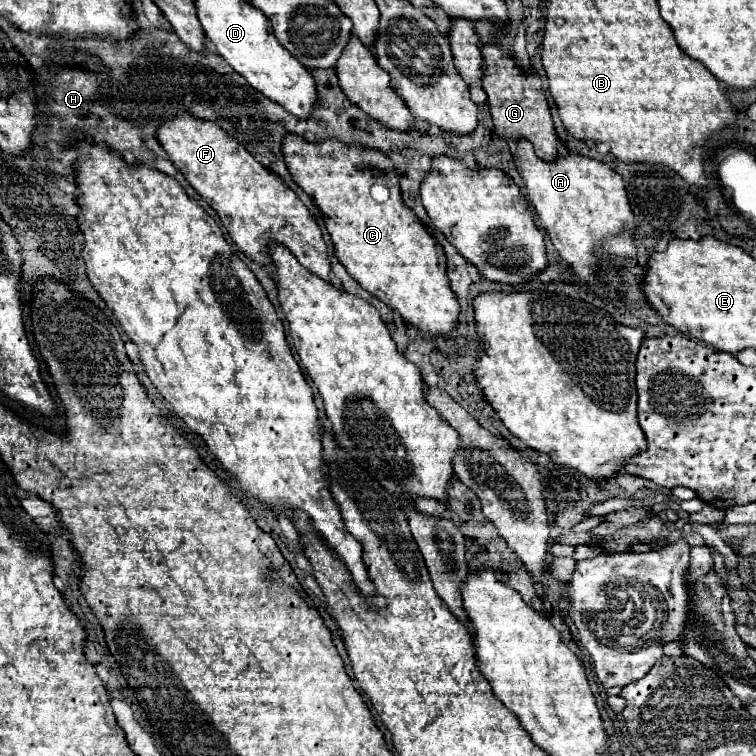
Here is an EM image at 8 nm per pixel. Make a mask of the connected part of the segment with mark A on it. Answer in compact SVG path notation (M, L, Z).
M528 140L514 144L516 168L524 180L528 198L548 232L554 248L572 266L574 274L600 284L596 276L594 252L610 252L618 256L636 256L634 244L634 214L620 174L610 166L566 150L554 162L544 162L534 154Z

